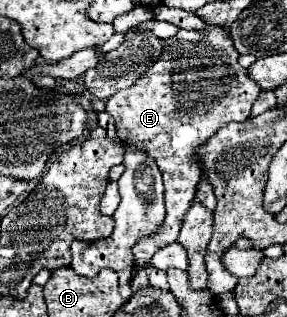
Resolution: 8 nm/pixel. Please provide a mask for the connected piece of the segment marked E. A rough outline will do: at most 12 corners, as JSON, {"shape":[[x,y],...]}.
{"shape":[[179,29],[105,101],[121,143],[157,163],[165,221],[143,267],[179,235],[195,153],[245,121],[261,89],[229,29]]}

